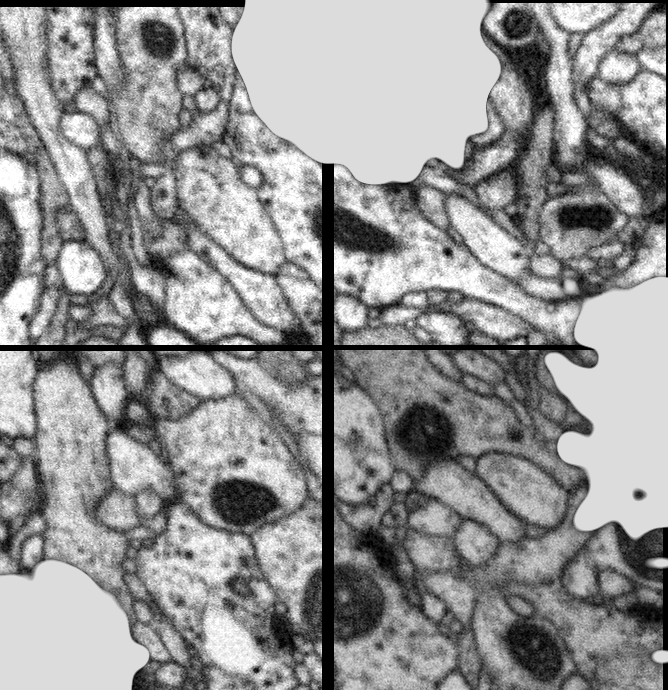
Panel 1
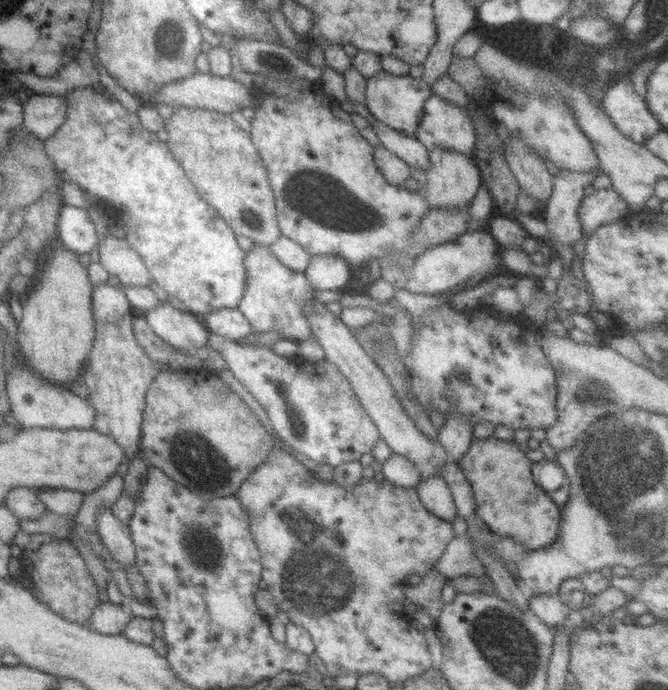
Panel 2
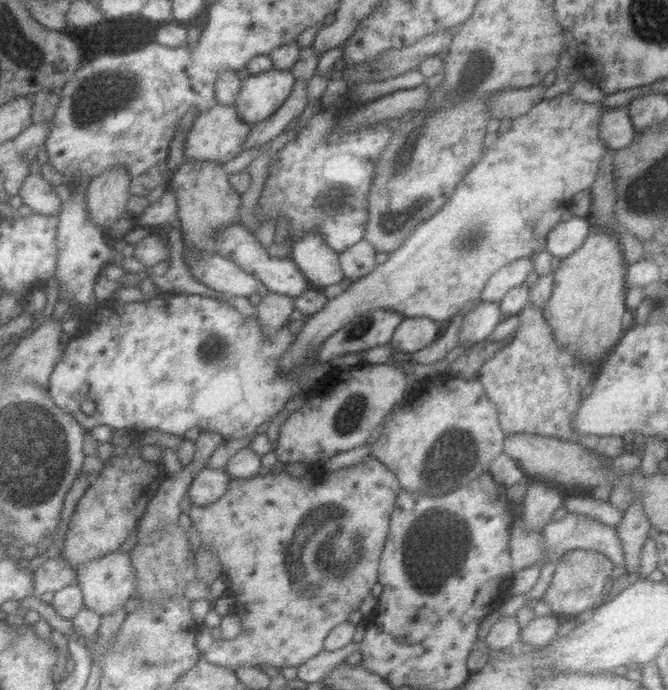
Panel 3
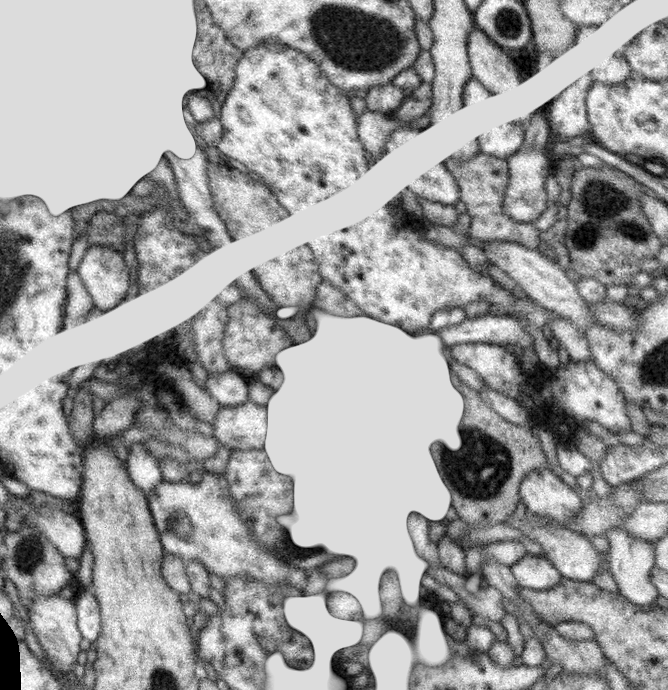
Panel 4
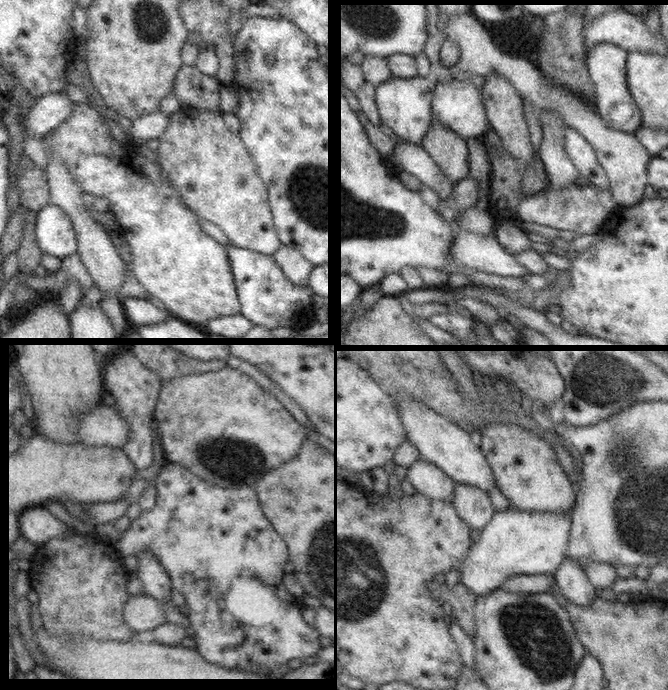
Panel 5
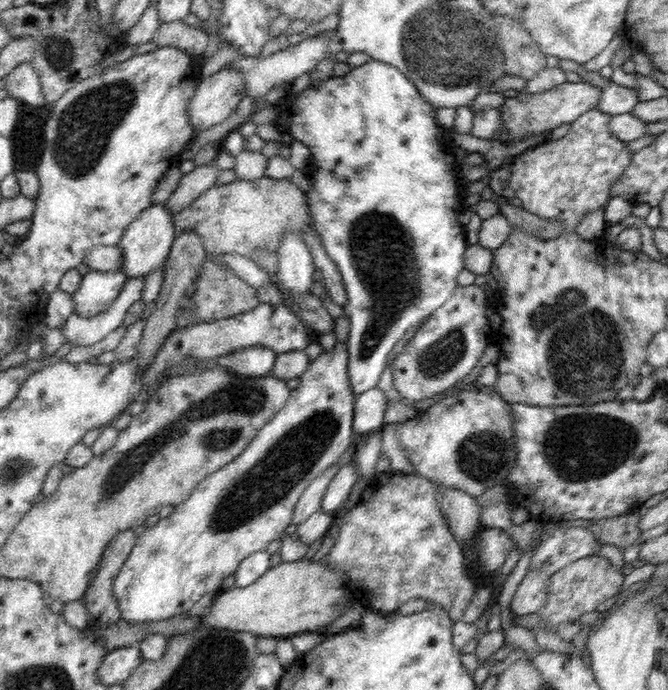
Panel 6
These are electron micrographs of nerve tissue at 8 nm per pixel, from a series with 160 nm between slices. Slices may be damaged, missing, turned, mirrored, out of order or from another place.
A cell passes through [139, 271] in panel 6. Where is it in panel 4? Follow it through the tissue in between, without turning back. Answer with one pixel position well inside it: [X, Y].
[498, 136]

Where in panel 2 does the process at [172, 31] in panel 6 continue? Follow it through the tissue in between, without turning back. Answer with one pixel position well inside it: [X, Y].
[606, 206]

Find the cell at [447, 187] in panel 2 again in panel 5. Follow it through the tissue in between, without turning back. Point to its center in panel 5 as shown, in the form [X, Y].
[445, 145]

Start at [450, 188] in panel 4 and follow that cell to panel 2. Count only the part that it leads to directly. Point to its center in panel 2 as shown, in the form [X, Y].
[399, 102]

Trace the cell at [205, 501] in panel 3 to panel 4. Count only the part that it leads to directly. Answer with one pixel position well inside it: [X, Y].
[535, 572]

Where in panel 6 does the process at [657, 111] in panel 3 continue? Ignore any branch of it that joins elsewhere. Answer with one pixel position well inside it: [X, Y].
[117, 666]

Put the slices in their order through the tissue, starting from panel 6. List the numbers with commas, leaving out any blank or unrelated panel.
6, 3, 2, 5, 1, 4

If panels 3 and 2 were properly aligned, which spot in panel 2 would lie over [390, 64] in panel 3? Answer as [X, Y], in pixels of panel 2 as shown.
[263, 61]

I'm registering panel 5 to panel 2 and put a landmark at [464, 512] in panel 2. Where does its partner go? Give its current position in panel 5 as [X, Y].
[491, 506]

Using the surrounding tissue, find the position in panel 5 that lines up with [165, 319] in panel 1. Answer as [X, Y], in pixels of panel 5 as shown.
[149, 292]

